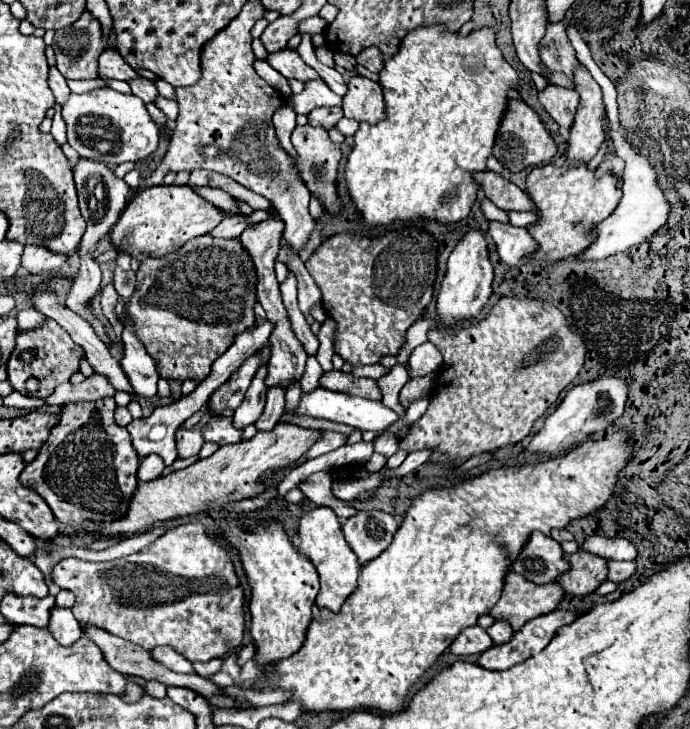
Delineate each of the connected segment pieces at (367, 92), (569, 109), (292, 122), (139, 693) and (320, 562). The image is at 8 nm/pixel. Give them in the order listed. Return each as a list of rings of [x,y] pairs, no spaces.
[[[356,74],[348,82],[348,92],[344,96],[342,110],[346,118],[358,122],[368,122],[368,124],[380,122],[386,116],[382,86],[370,78]]]
[[[546,86],[546,90],[542,90],[538,94],[540,104],[546,108],[546,112],[560,124],[560,128],[570,130],[572,122],[574,122],[574,114],[580,102],[580,96],[576,90],[562,90],[558,86]]]
[[[290,98],[284,100],[282,110],[278,110],[278,112],[274,114],[272,122],[274,122],[274,128],[276,128],[276,134],[278,134],[278,140],[280,140],[282,148],[284,148],[288,154],[292,154],[292,158],[296,160],[294,146],[292,146],[292,142],[290,142],[290,134],[292,134],[292,130],[296,128],[296,112],[294,112],[294,108],[292,108]]]
[[[128,680],[128,684],[126,684],[126,690],[122,692],[122,700],[124,702],[138,702],[140,698],[144,696],[144,688],[142,686],[138,686],[134,680]]]
[[[314,508],[300,518],[298,538],[300,538],[298,550],[314,564],[314,568],[320,576],[320,592],[318,592],[318,598],[316,598],[316,606],[318,608],[328,608],[328,610],[338,614],[344,600],[348,598],[348,594],[354,592],[356,580],[358,580],[358,574],[360,574],[356,554],[350,550],[348,542],[344,540],[342,524],[338,522],[336,514],[330,508]]]

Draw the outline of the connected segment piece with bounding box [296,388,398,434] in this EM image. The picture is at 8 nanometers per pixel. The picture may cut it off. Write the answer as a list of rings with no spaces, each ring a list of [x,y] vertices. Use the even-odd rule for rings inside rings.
[[[318,388],[318,390],[310,392],[310,394],[302,394],[300,408],[296,410],[296,414],[298,416],[308,414],[308,416],[314,416],[314,418],[326,418],[326,420],[340,422],[340,424],[346,424],[346,426],[354,426],[354,428],[358,428],[362,432],[368,430],[368,432],[374,432],[374,434],[382,434],[388,426],[392,426],[398,420],[396,412],[386,408],[382,402],[358,398],[358,396],[352,396],[352,394],[332,392],[332,390],[326,390],[326,388]]]

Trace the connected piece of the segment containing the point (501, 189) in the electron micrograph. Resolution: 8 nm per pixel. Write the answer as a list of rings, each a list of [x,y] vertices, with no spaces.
[[[482,172],[474,176],[476,182],[480,182],[486,198],[496,204],[500,210],[506,212],[518,212],[518,210],[534,210],[534,202],[528,198],[524,190],[514,186],[510,180],[502,178],[500,174],[494,172]]]

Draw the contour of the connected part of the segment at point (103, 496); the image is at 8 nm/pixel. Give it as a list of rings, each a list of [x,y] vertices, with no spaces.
[[[114,398],[68,404],[62,410],[60,424],[56,426],[56,430],[50,432],[50,438],[38,452],[36,460],[26,464],[22,472],[22,484],[38,490],[38,494],[42,494],[42,498],[46,498],[48,506],[54,510],[58,522],[72,526],[78,534],[92,534],[96,530],[94,528],[96,524],[124,518],[130,506],[130,498],[138,488],[136,470],[140,466],[140,458],[132,448],[128,430],[120,428],[114,422],[114,410],[116,410]]]

